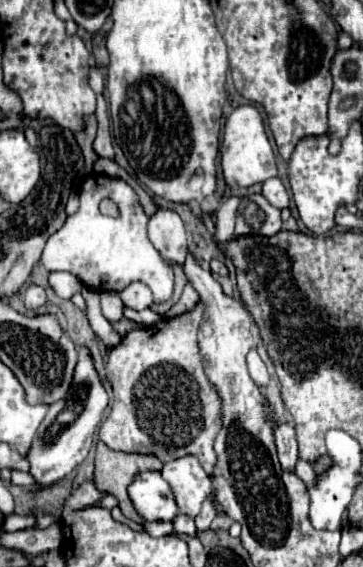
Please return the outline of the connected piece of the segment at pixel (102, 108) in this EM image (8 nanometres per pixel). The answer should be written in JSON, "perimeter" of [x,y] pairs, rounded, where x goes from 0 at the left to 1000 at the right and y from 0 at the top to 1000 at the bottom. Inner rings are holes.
{"perimeter":[[[270,168],[270,189],[264,189],[264,210],[270,210],[270,238],[259,249],[259,266],[275,277],[314,277],[309,245],[303,245],[303,213],[298,213],[298,192],[281,168]]]}

